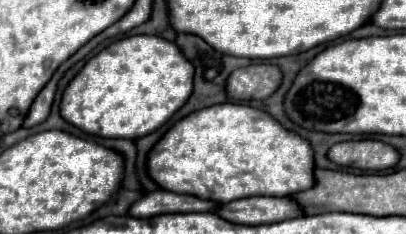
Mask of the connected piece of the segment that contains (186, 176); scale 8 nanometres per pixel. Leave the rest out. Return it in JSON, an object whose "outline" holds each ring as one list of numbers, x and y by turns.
{"outline":[[216,104,176,122,148,156,150,176,170,192,192,194,220,204,250,196,290,196,314,186,314,150,308,140,286,130,266,110,246,104]]}

